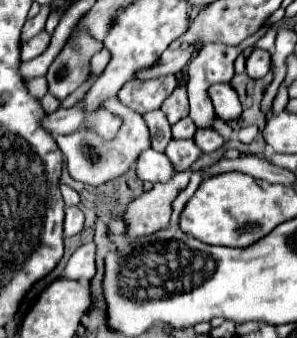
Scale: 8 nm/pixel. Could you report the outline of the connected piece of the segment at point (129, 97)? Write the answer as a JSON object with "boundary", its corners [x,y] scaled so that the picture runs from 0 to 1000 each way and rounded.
{"boundary":[[[582,219],[529,225],[508,237],[441,237],[401,266],[401,296],[441,325],[495,337],[508,325],[535,325],[589,254],[596,231]]]}

